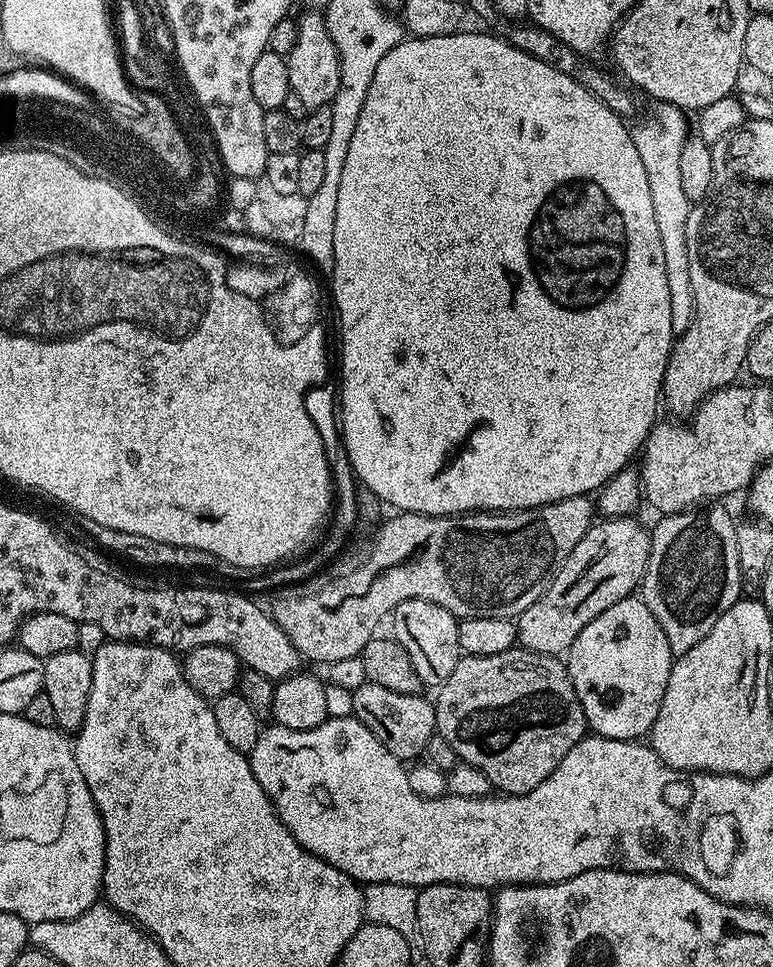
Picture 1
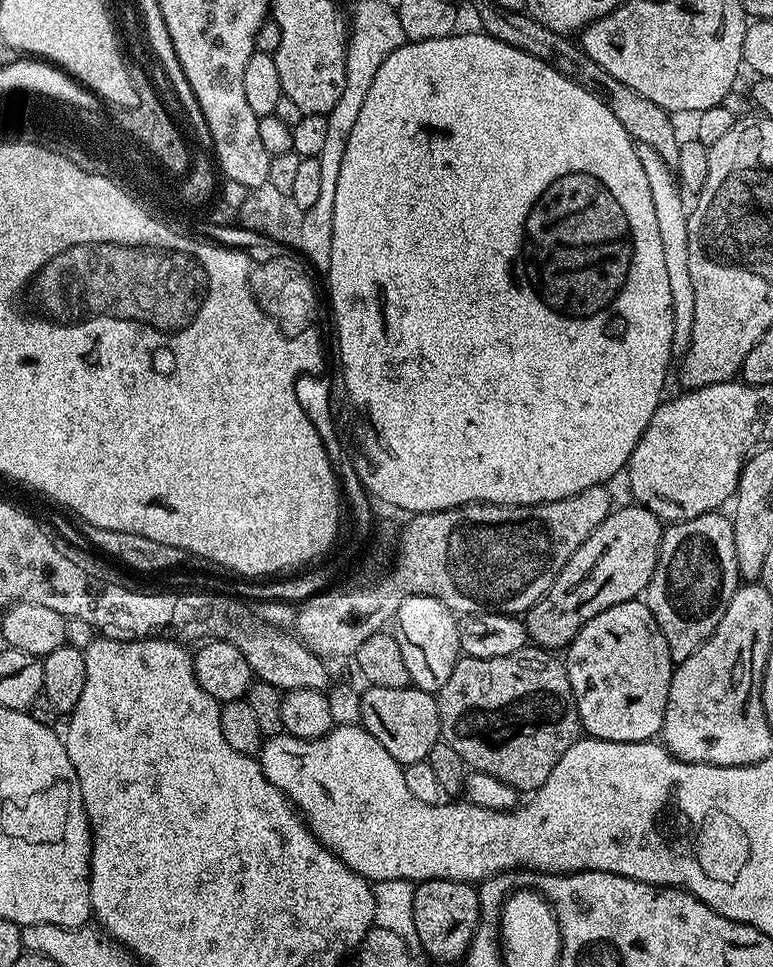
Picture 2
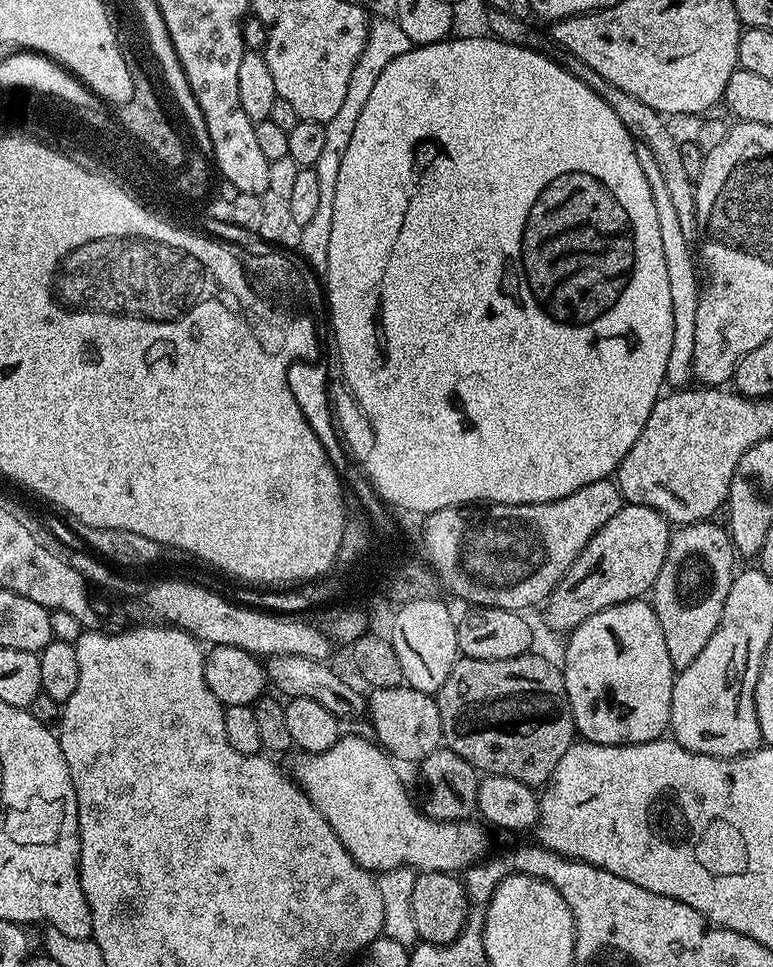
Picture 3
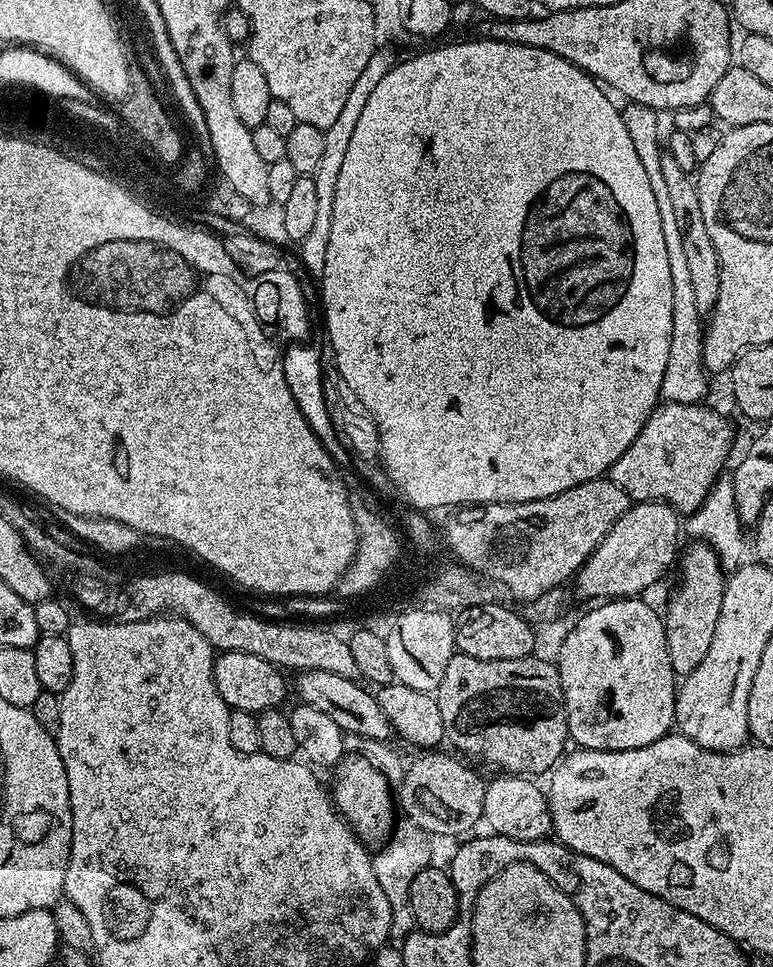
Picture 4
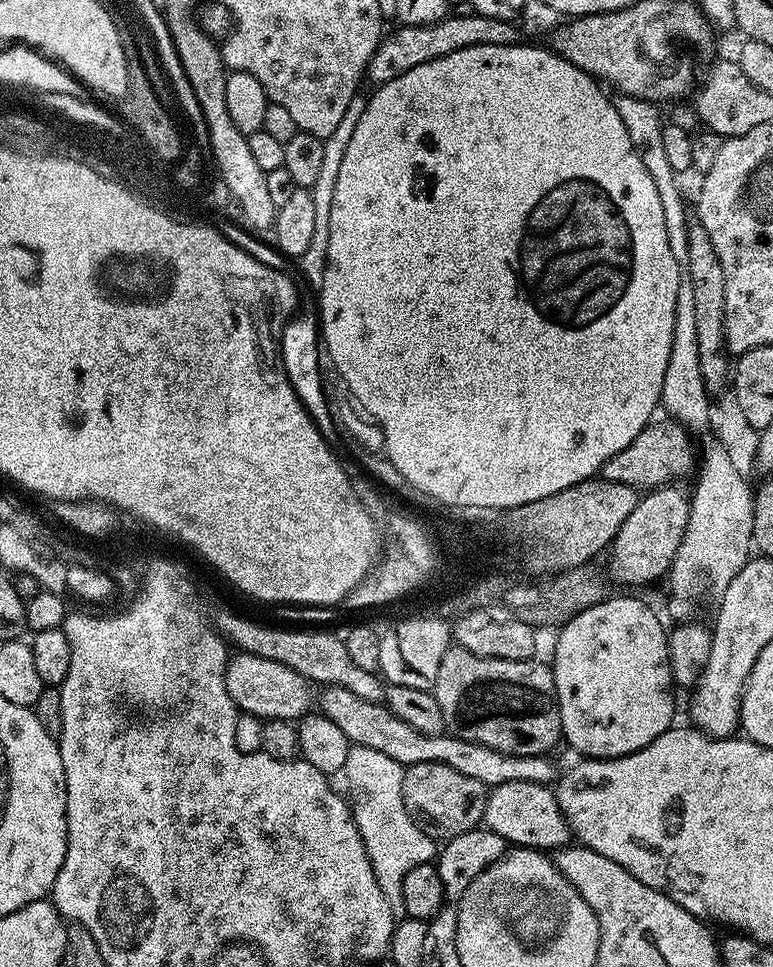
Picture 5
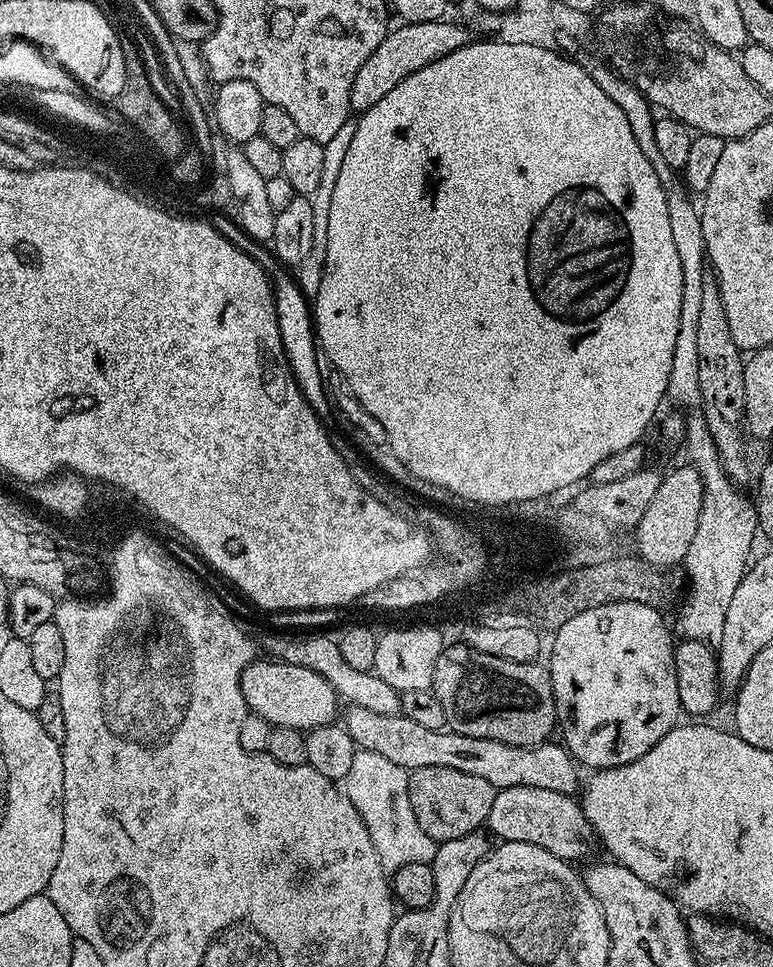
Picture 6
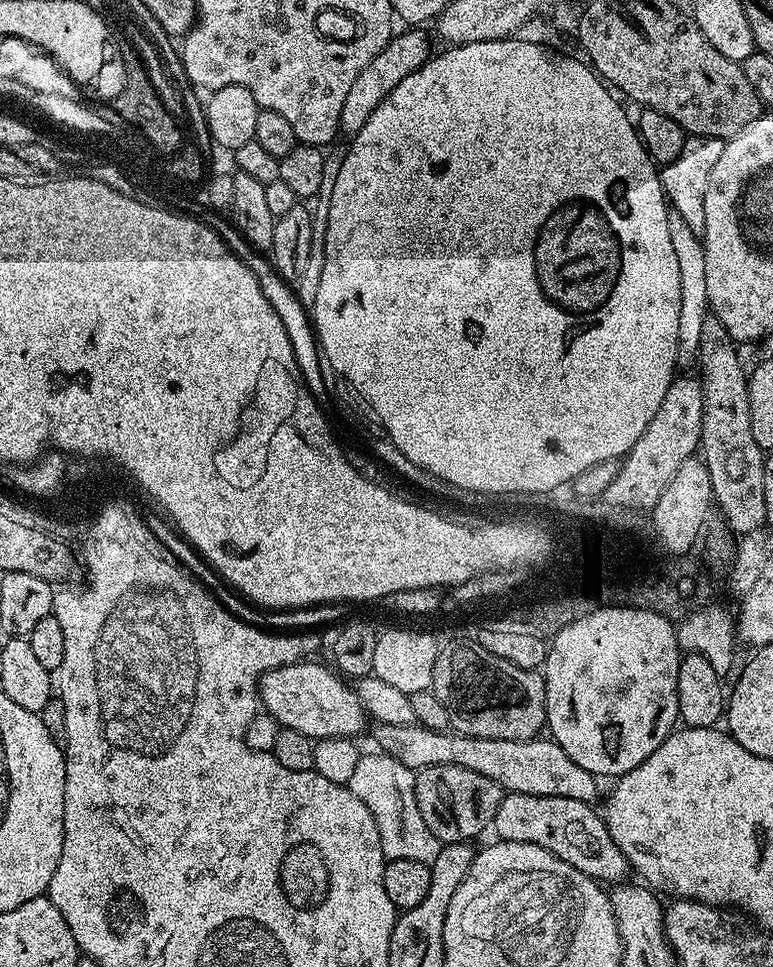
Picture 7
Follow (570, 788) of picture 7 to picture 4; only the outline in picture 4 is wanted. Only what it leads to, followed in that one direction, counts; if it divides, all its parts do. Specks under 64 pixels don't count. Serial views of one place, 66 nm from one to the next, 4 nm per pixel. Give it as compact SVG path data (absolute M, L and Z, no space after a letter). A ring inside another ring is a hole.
M306 670L299 673L295 679L295 699L301 704L314 706L314 710L324 711L331 720L338 722L338 726L345 734L385 742L393 739L394 733L386 714L382 714L382 706L378 706L375 695L363 683L342 678L342 674L329 674L327 670Z

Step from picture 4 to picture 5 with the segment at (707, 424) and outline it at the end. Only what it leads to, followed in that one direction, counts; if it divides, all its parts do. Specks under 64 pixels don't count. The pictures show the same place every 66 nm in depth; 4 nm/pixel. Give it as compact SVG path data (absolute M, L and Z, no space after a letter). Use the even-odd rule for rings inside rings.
M677 422L667 423L649 424L642 430L642 434L638 434L638 438L634 438L634 442L630 442L630 446L626 446L626 450L607 460L602 469L603 479L637 490L651 490L680 482L683 476L691 477L698 464L698 452L694 447L693 437L684 425Z

